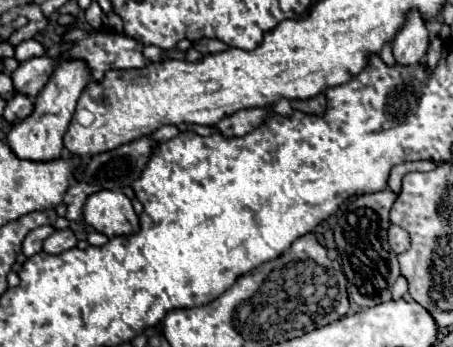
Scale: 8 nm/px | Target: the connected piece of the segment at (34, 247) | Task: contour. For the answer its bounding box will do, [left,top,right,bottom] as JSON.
[22,225,54,257]

